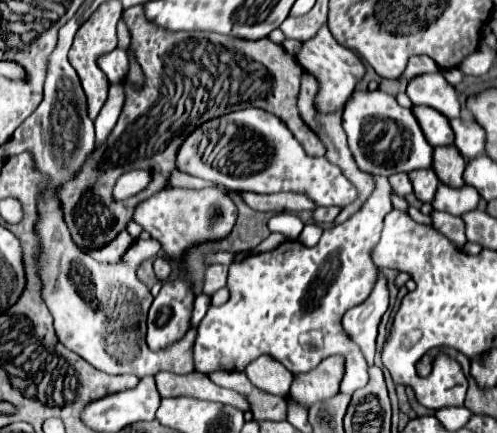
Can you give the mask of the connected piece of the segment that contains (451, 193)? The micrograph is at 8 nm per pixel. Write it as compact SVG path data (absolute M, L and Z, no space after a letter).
M440 185L436 191L436 197L432 201L432 207L460 217L468 211L478 209L478 203L480 203L480 195L470 185L466 185L462 189L452 189L448 185Z

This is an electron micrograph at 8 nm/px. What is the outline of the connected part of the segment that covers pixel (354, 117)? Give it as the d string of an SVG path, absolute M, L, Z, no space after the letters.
M354 91L346 101L344 131L358 167L372 175L390 177L392 173L412 173L416 169L430 169L434 147L426 141L412 109L404 109L384 91Z

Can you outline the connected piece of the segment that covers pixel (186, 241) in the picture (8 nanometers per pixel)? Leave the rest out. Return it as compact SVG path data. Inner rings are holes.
M166 187L164 191L152 195L136 207L134 221L142 225L144 231L152 235L152 239L158 239L162 243L162 249L178 261L184 249L188 249L190 245L196 245L206 239L226 237L236 221L236 205L222 189L216 187L202 191Z

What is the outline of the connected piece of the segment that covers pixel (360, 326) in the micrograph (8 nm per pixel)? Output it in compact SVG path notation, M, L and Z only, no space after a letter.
M378 275L378 283L372 295L364 303L348 309L346 315L342 317L344 331L360 347L368 365L374 365L376 329L386 309L388 309L388 287L386 287L386 279Z

